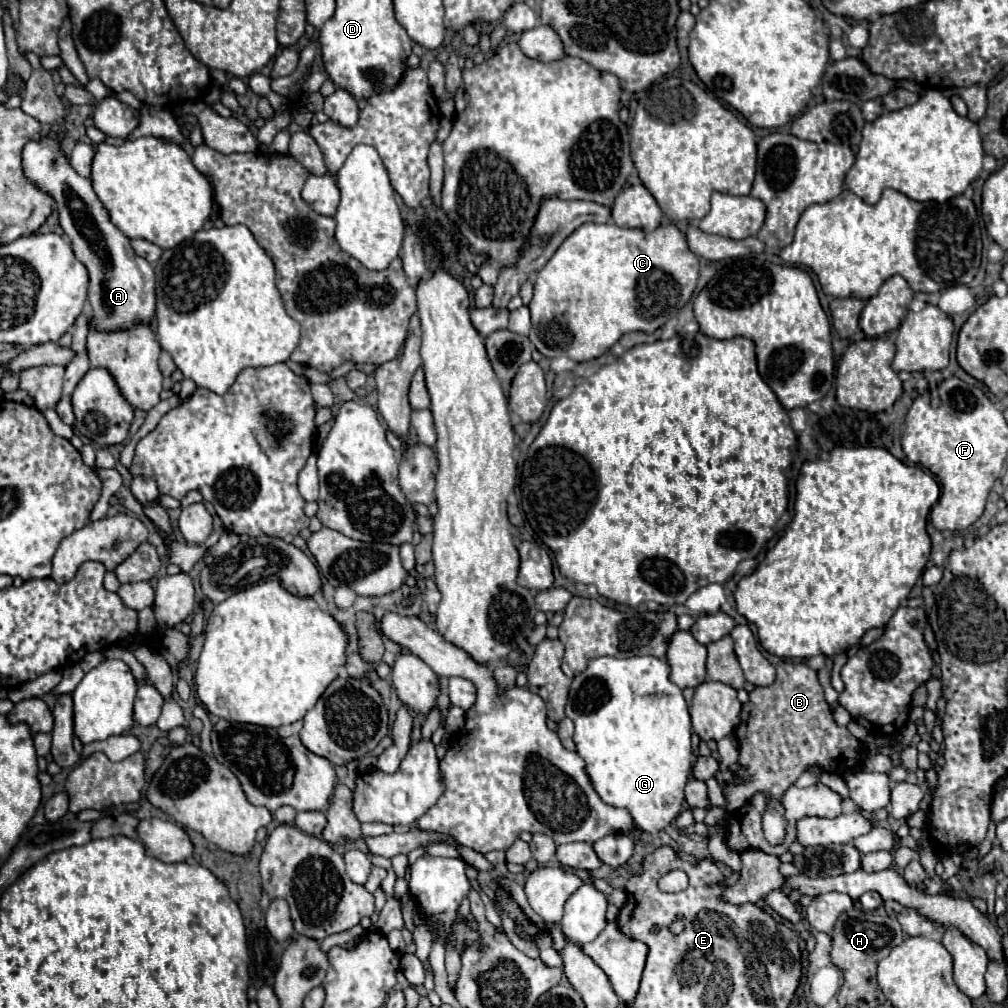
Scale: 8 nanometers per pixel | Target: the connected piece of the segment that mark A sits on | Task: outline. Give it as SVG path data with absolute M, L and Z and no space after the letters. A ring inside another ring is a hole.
M44 129L40 139L32 139L32 141L26 143L26 147L22 151L22 167L24 167L26 179L30 179L30 183L34 183L34 187L38 187L40 191L46 191L54 199L54 207L58 211L60 227L70 237L76 259L82 261L86 265L86 269L88 269L88 275L90 275L88 301L90 301L90 307L92 307L92 319L90 321L92 321L94 329L96 331L122 331L122 329L134 327L136 323L152 325L154 323L154 315L156 315L156 293L154 293L156 277L154 277L154 267L146 259L138 257L132 251L130 239L126 235L122 235L120 229L110 221L110 215L108 215L106 207L102 205L102 201L96 197L90 179L74 173L72 165L68 163L66 155L62 153L60 131L58 131L56 137L50 137L48 131L50 129Z

